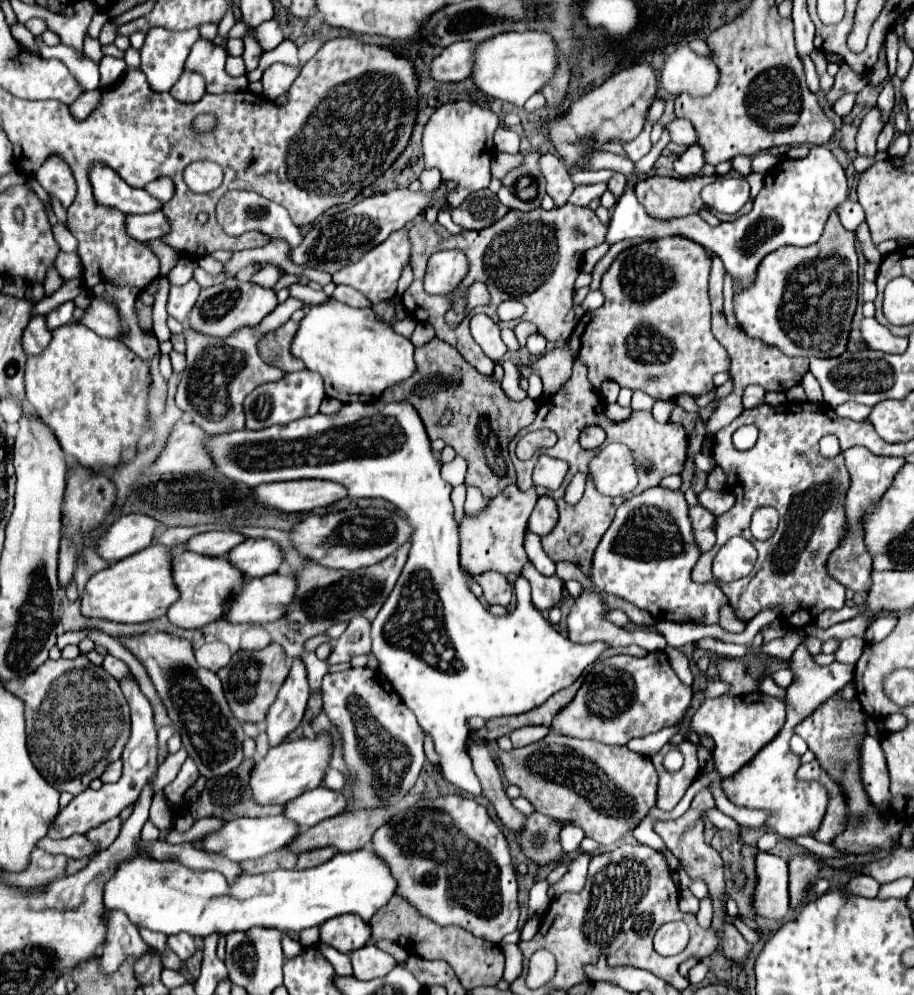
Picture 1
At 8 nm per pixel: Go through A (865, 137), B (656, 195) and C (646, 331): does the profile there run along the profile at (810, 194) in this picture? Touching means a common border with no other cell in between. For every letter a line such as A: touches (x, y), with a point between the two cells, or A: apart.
A: apart
B: touches (653, 216)
C: touches (686, 238)

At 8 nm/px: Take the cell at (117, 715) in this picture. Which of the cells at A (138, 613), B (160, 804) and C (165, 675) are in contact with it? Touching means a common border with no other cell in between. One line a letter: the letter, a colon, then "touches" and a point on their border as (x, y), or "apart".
A: apart
B: apart
C: apart

